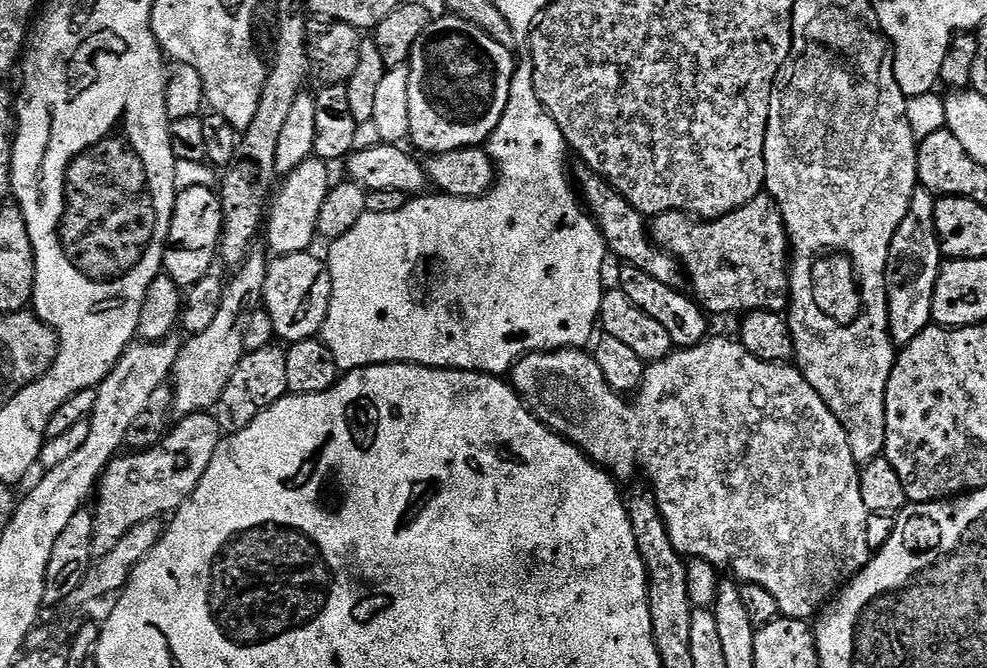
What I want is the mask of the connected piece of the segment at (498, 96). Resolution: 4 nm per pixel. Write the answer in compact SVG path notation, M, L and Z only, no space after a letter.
M451 14L443 15L437 15L432 23L426 26L422 38L418 38L418 42L414 42L414 50L410 57L410 130L408 134L411 147L413 149L421 148L424 154L449 152L459 148L474 148L483 145L491 136L492 131L498 126L498 122L506 110L506 102L510 98L510 86L518 67L518 60L512 57L513 49L509 45L494 39L490 32L474 26L474 22L466 22L466 18L458 18Z

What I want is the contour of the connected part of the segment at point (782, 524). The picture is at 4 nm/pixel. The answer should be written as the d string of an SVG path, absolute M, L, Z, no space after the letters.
M709 338L698 346L674 350L666 359L649 363L644 373L644 383L635 393L636 401L633 404L627 404L624 401L627 399L621 393L615 392L606 382L602 370L598 370L595 355L588 353L587 356L587 351L575 348L532 352L529 356L524 356L512 366L510 383L523 398L524 404L550 431L558 433L577 448L581 448L592 463L599 464L604 471L612 473L617 481L630 479L635 474L636 467L640 467L648 475L648 480L652 483L649 484L650 491L656 496L658 510L670 534L670 542L674 542L674 550L678 550L680 556L705 560L717 570L729 568L733 572L729 573L741 585L753 584L762 586L762 590L770 590L770 594L774 594L778 602L781 617L811 621L849 580L853 580L867 566L874 552L866 542L866 526L870 514L860 493L860 468L850 450L847 430L841 426L838 418L814 390L814 386L806 382L800 369L760 360L747 352L743 344L732 340Z

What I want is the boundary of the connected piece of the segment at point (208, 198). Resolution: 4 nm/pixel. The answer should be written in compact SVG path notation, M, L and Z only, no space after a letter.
M206 185L177 191L170 218L170 230L166 238L163 271L170 278L174 278L180 289L192 288L194 282L213 271L212 263L217 263L218 260L223 225L224 215L219 191Z

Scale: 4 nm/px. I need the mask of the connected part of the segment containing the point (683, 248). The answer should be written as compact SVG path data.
M761 194L746 206L734 210L719 220L706 220L689 216L686 212L663 212L651 217L650 231L656 247L663 248L680 261L687 283L692 284L691 295L709 314L724 316L727 312L783 313L790 303L790 245L788 231L773 196Z

